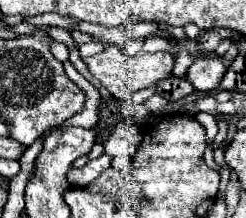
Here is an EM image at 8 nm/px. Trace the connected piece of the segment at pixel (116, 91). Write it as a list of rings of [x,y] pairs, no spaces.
[[[108,46],[102,54],[95,54],[83,59],[90,74],[118,100],[122,102],[130,102],[132,96],[142,90],[148,88],[152,84],[156,84],[162,78],[168,78],[174,66],[174,58],[168,52],[156,52],[156,54],[148,54],[148,52],[138,52],[134,58],[126,58],[122,48],[118,46]]]

